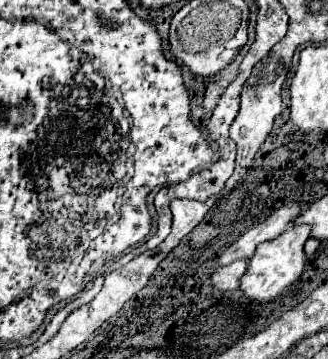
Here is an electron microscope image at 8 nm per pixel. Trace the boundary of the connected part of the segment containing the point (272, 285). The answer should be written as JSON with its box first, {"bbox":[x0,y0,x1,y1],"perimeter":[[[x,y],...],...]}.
{"bbox":[240,225,310,303],"perimeter":[[[298,225],[298,227],[292,227],[284,233],[280,233],[276,239],[262,243],[256,249],[254,257],[248,261],[248,269],[240,279],[242,295],[246,299],[258,301],[258,303],[270,303],[276,297],[280,297],[294,281],[298,281],[298,277],[304,269],[306,257],[304,257],[302,247],[304,247],[308,237],[310,237],[310,227],[308,225]]]}

